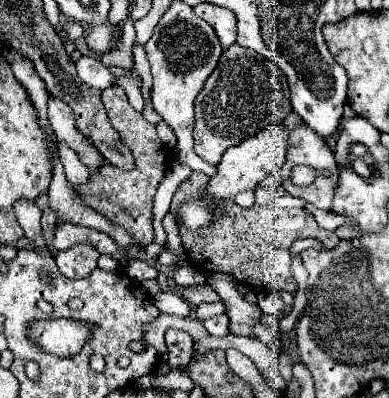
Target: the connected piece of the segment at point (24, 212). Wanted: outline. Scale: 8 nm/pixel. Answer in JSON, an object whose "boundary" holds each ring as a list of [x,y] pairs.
{"boundary":[[[18,201],[16,217],[18,217],[20,227],[24,229],[26,239],[32,243],[32,247],[36,247],[36,249],[46,247],[44,237],[42,237],[42,229],[40,229],[42,211],[36,205],[30,205],[30,201]]]}

